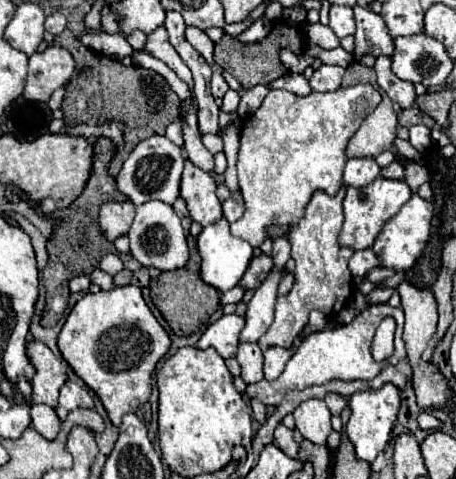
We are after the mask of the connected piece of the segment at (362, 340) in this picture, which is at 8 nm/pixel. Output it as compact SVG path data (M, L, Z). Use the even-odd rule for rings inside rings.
M372 304L366 310L362 310L350 324L332 328L332 330L320 330L308 334L302 344L296 348L292 358L286 362L284 372L276 380L260 380L256 384L248 384L246 396L260 400L264 406L278 406L288 390L304 390L314 384L324 384L328 380L372 380L384 364L398 364L406 358L406 346L402 340L402 324L404 324L404 312L402 308L394 308L390 304ZM384 316L396 318L396 348L390 358L384 362L376 362L370 352L370 344L374 338L374 332Z

